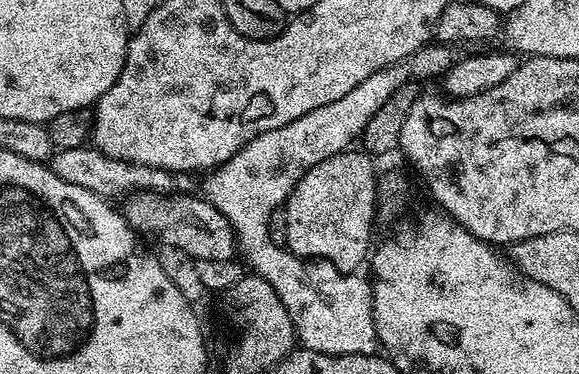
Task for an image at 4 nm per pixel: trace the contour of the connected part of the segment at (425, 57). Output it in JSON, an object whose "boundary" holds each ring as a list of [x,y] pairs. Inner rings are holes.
{"boundary":[[[432,42],[423,48],[417,49],[403,62],[395,63],[387,68],[379,68],[366,82],[358,82],[350,94],[338,98],[338,102],[330,102],[318,110],[310,110],[310,114],[302,114],[294,122],[290,122],[281,128],[275,128],[269,132],[263,132],[261,136],[254,137],[246,146],[238,149],[227,162],[218,168],[213,168],[203,177],[203,195],[206,199],[228,219],[228,224],[235,233],[235,247],[239,255],[244,255],[243,263],[255,275],[260,276],[274,288],[274,294],[286,306],[286,310],[292,319],[292,325],[296,331],[296,339],[303,347],[310,350],[318,350],[322,354],[331,356],[370,356],[377,351],[376,323],[372,317],[372,294],[369,281],[364,281],[360,274],[336,274],[333,280],[327,284],[324,280],[316,280],[316,276],[307,268],[305,261],[285,250],[281,245],[275,244],[270,238],[270,214],[287,201],[292,192],[292,187],[300,181],[318,162],[330,158],[334,154],[345,151],[352,139],[363,137],[366,122],[374,118],[378,106],[398,90],[398,86],[409,83],[412,76],[436,76],[443,77],[444,73],[452,67],[454,55],[451,47],[440,42]]]}

